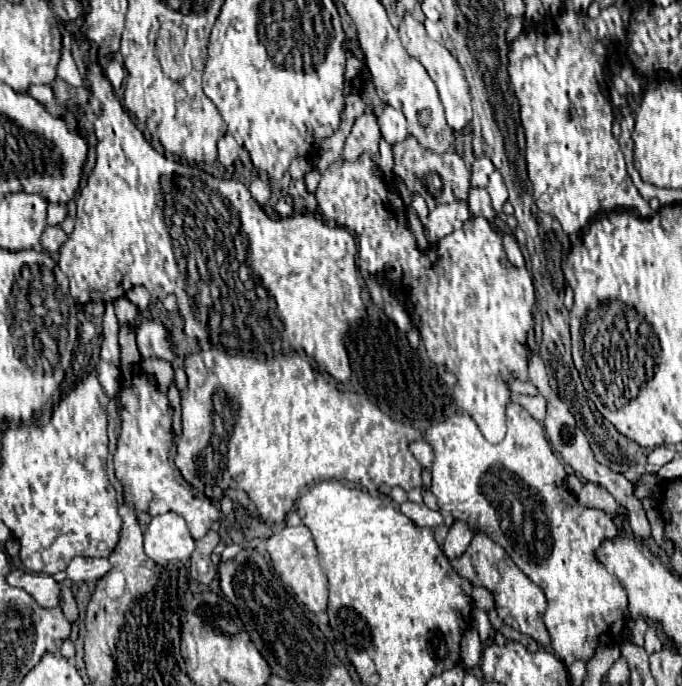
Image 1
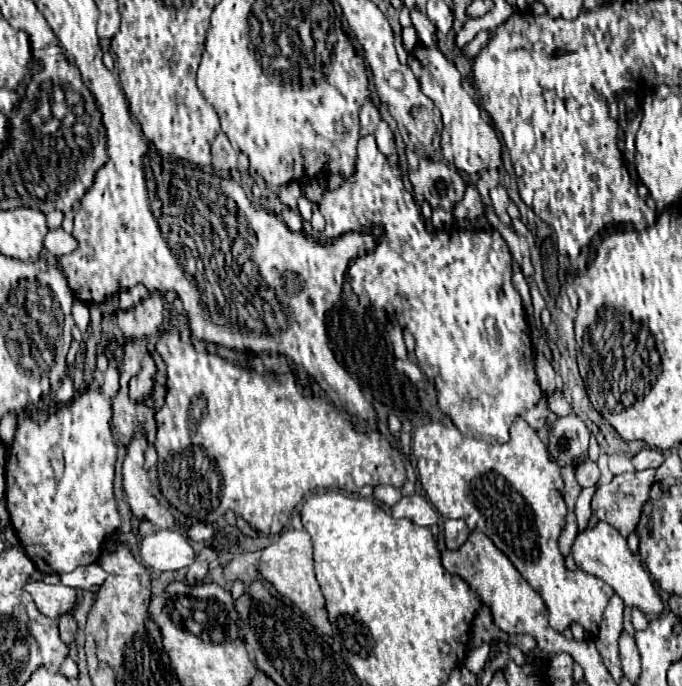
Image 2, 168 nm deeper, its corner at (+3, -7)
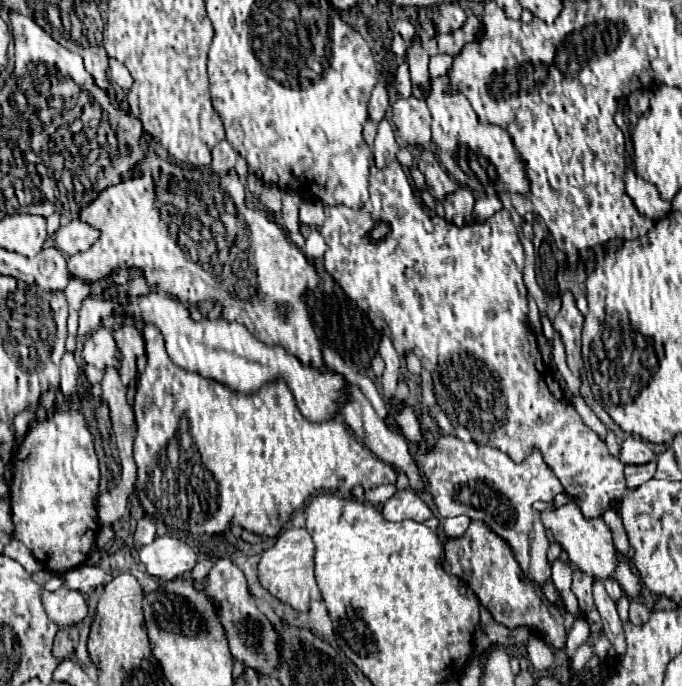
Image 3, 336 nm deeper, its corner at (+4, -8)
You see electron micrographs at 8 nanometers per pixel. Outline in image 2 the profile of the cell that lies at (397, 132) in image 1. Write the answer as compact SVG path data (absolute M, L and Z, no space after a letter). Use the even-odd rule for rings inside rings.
M380 121L380 125L378 125L378 129L376 129L374 137L376 137L378 149L380 149L386 157L388 157L388 155L392 155L392 153L396 153L394 135L392 135L392 131L390 131L390 127L388 127L388 123L386 123L386 121Z

